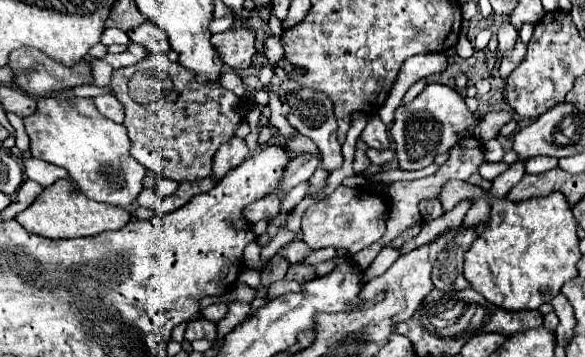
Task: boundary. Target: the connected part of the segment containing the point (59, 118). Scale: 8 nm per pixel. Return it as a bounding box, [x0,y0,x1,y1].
[23,94,147,208]

